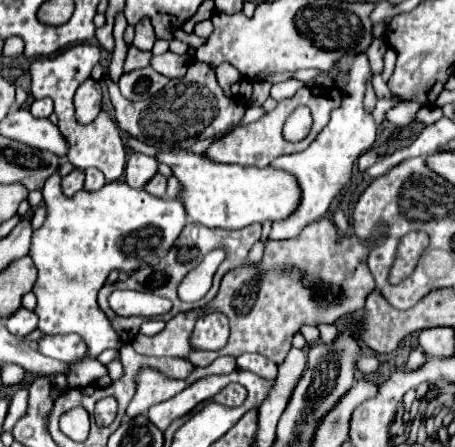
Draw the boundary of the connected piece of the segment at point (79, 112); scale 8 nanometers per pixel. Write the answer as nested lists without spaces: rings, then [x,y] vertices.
[[[93,78],[85,80],[75,92],[75,120],[81,124],[91,124],[103,108],[101,84]]]

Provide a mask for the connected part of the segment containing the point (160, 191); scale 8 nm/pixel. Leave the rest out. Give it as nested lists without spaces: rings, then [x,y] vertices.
[[[155,174],[149,184],[145,186],[147,192],[151,192],[153,196],[165,196],[165,190],[167,190],[167,178],[163,174]]]

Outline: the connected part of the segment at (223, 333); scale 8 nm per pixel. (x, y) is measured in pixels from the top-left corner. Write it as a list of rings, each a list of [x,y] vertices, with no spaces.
[[[207,314],[199,318],[195,324],[195,332],[191,338],[193,348],[203,348],[203,350],[219,350],[227,344],[229,338],[229,322],[223,314]]]

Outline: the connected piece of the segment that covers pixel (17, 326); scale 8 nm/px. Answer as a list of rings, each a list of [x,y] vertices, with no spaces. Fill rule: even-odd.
[[[19,308],[13,316],[5,320],[5,326],[15,336],[27,336],[37,328],[37,314],[27,308]]]

